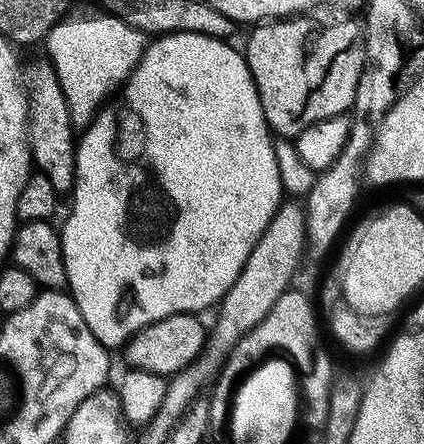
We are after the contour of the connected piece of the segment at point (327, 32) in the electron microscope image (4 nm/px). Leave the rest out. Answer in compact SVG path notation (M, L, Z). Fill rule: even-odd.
M290 17L280 21L265 21L254 26L243 54L257 86L270 132L281 137L295 137L311 125L336 115L344 115L353 106L355 89L365 68L365 29L353 17L341 17L338 23L320 27L313 17Z

